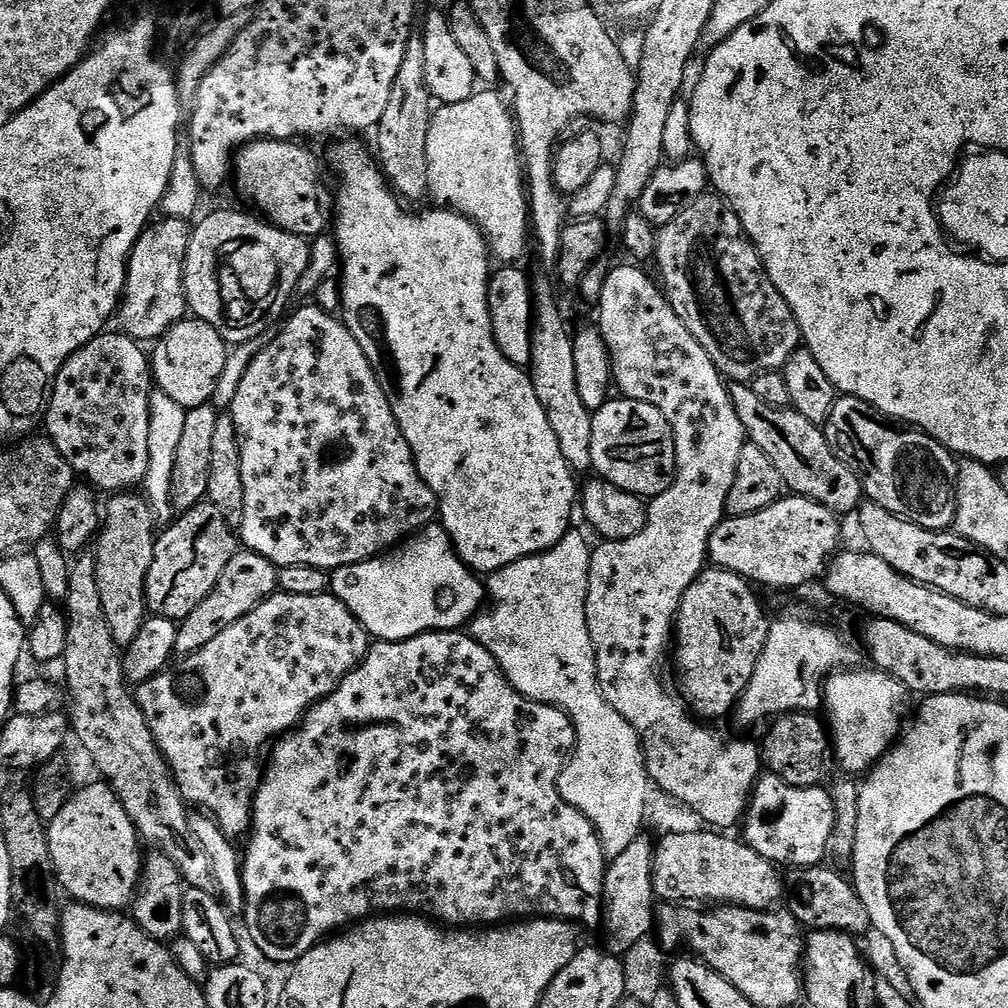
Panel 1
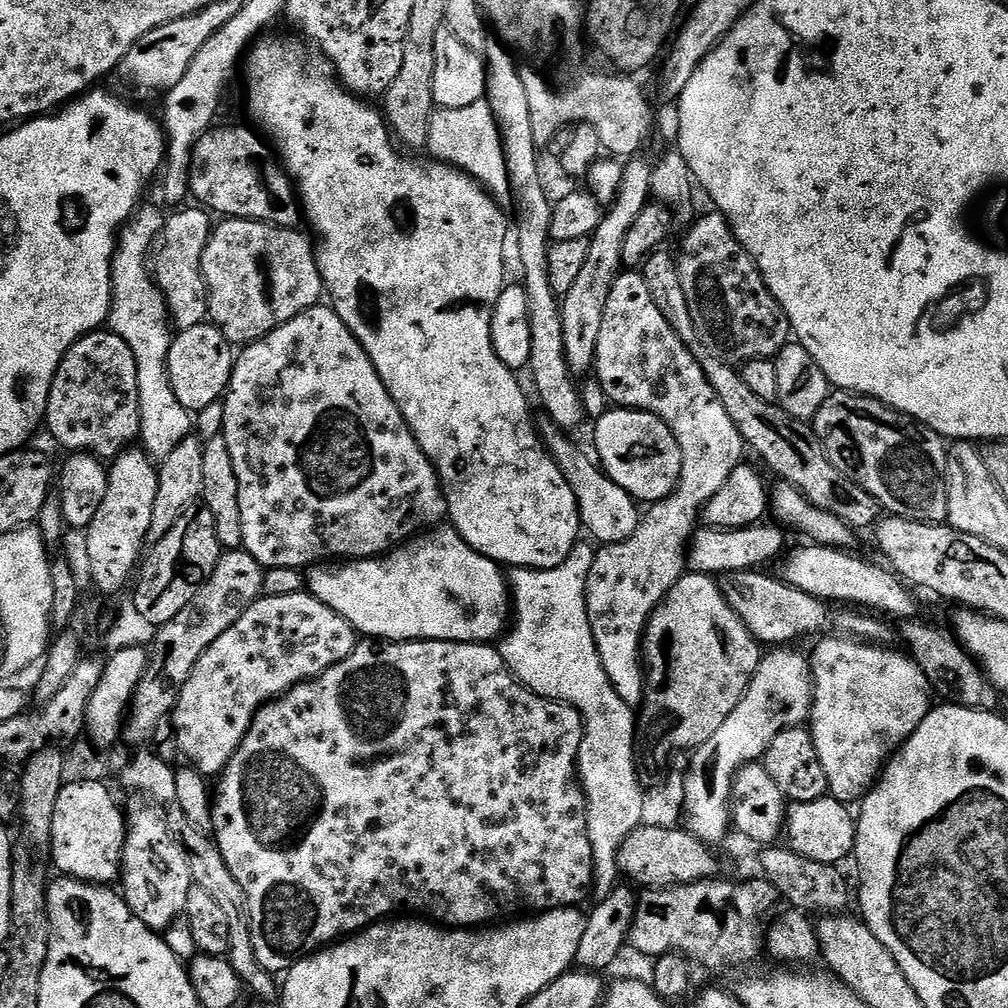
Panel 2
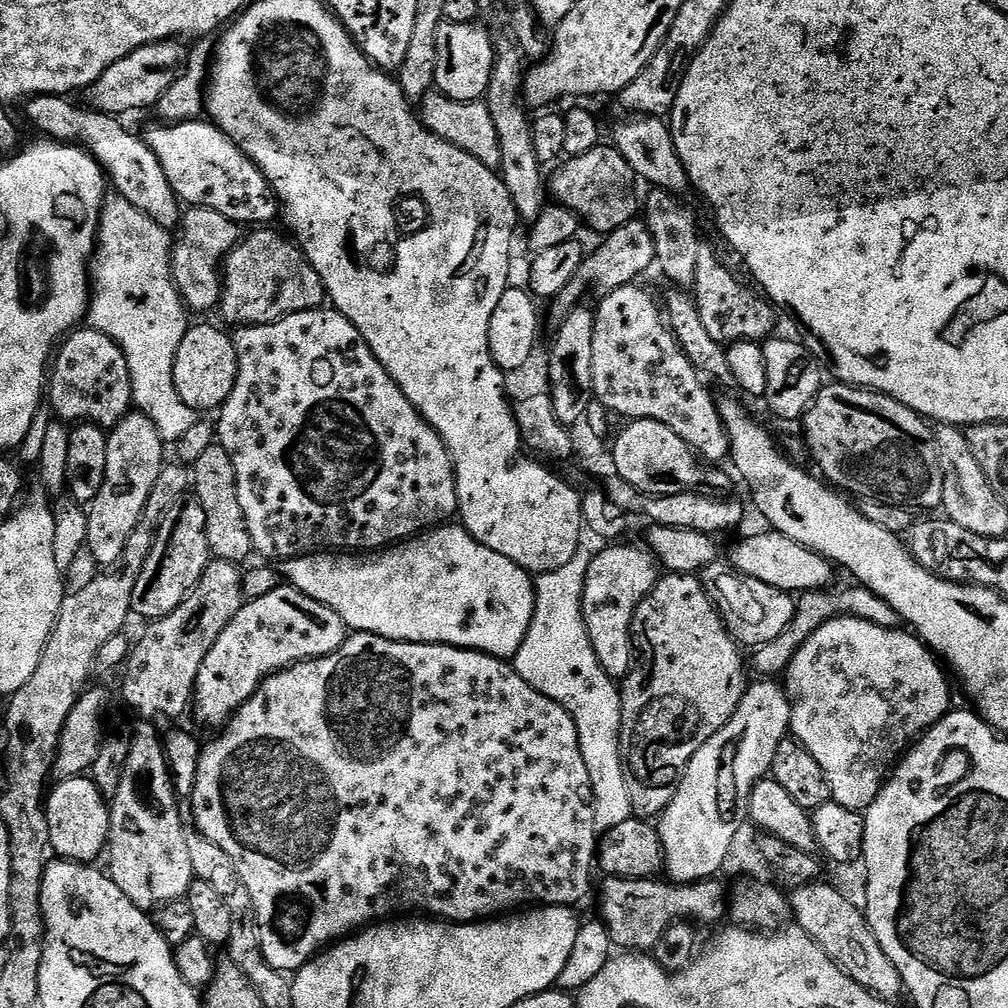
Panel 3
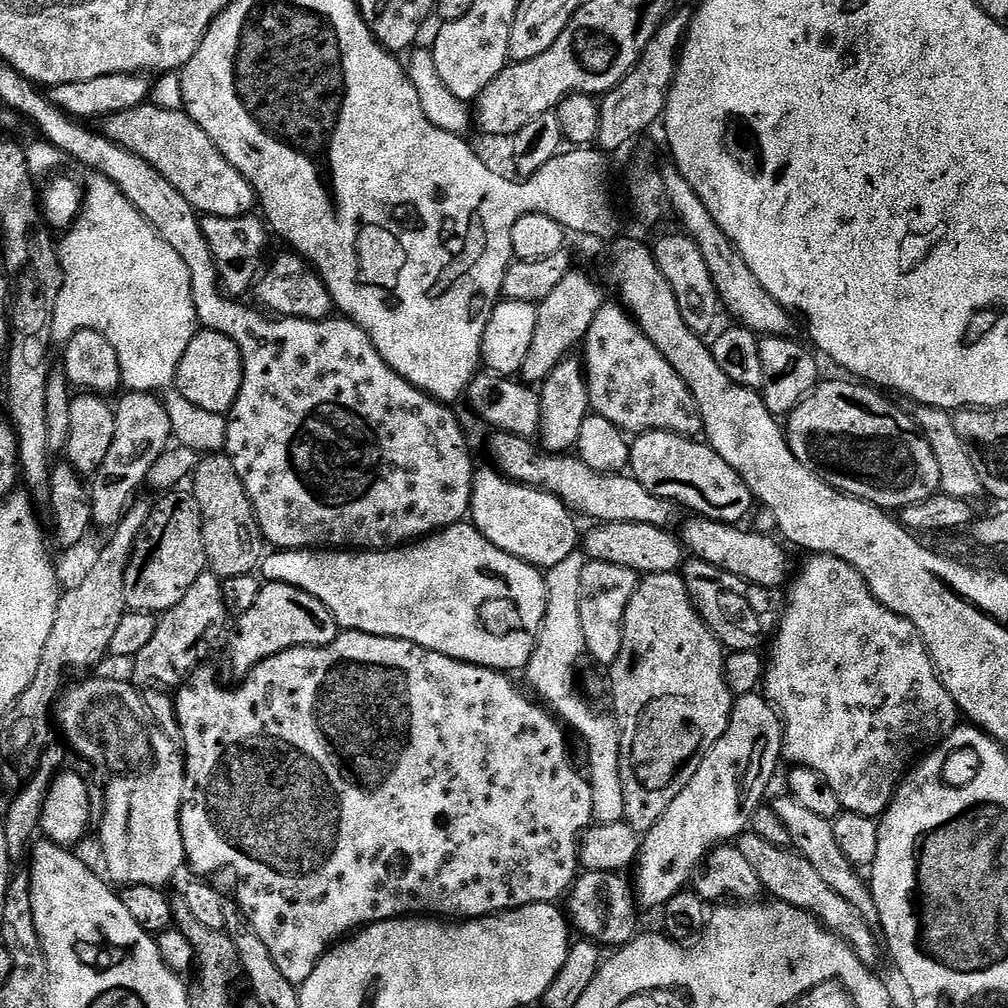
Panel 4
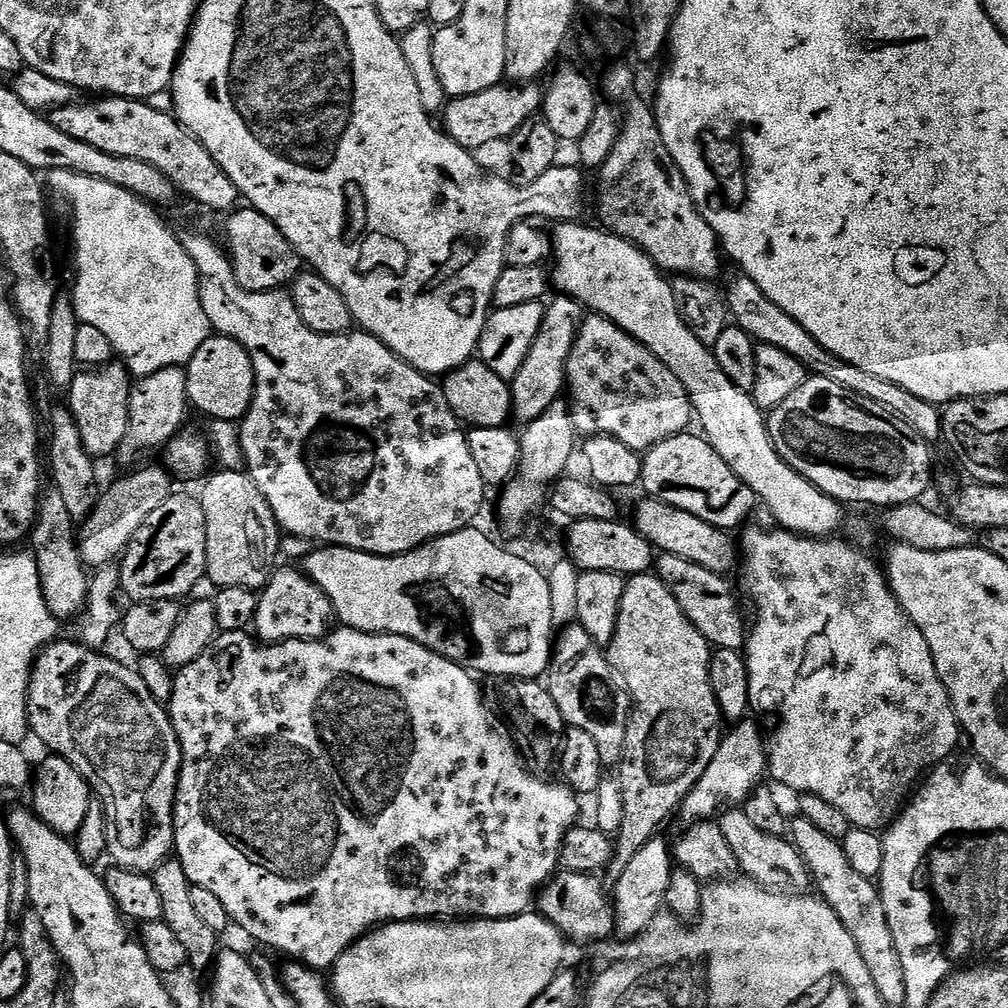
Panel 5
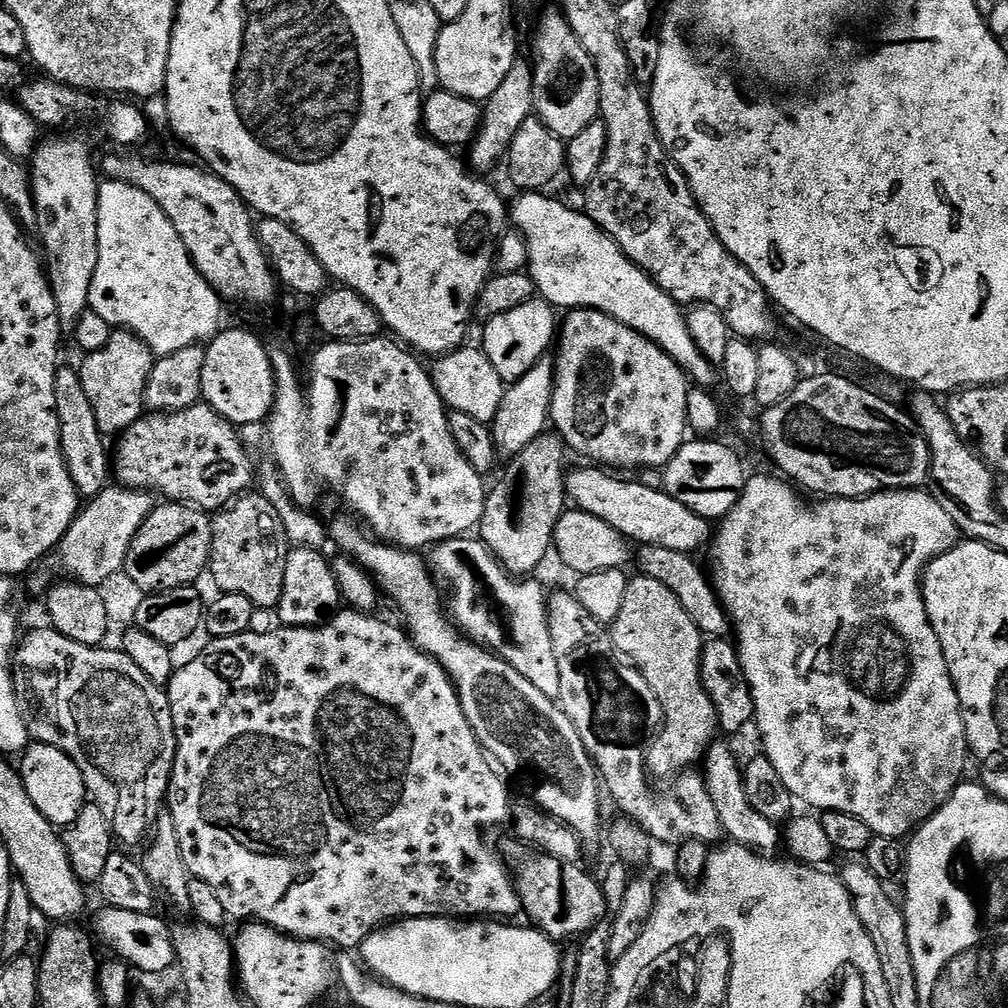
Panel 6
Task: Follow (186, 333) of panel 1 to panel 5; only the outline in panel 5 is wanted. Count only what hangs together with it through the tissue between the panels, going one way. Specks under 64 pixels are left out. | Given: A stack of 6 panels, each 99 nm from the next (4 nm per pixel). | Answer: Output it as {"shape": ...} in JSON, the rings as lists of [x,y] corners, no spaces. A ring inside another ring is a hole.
{"shape":[[[213,334],[208,337],[202,346],[192,355],[186,365],[186,394],[188,403],[193,409],[205,412],[212,420],[241,421],[254,398],[254,366],[250,362],[250,354],[237,340],[231,340],[229,336]]]}

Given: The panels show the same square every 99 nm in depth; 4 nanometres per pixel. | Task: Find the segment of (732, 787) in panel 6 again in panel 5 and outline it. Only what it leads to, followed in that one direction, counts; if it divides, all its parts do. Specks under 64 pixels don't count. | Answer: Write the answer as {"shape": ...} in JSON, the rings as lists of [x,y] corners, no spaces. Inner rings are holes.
{"shape":[[[740,806],[729,807],[719,817],[718,823],[722,834],[726,834],[726,842],[730,842],[730,850],[734,850],[734,858],[738,858],[741,873],[757,880],[763,888],[804,890],[807,889],[804,888],[807,884],[809,887],[810,873],[800,856],[800,851],[791,839],[784,836],[772,836],[769,832],[758,830],[758,826],[754,826],[754,822],[746,818],[744,809]]]}

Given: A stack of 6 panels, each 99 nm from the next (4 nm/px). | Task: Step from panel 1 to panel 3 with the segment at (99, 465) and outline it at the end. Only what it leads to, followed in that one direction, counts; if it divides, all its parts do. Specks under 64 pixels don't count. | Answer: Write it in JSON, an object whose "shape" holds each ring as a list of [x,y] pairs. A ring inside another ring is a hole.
{"shape":[[[81,326],[71,333],[59,345],[50,368],[50,379],[46,384],[46,400],[52,403],[59,419],[64,422],[83,422],[96,424],[97,427],[110,430],[118,421],[133,411],[132,383],[130,382],[130,366],[126,366],[126,354],[106,334],[87,326]]]}

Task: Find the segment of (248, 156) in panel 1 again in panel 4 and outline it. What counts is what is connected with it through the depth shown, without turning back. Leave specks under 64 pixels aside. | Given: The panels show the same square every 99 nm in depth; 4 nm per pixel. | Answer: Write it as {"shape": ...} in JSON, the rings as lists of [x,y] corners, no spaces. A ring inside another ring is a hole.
{"shape":[[[145,102],[134,106],[134,110],[122,110],[119,114],[104,117],[102,131],[118,146],[138,154],[138,158],[146,158],[146,162],[150,162],[150,166],[154,166],[154,170],[158,170],[158,174],[162,174],[162,178],[166,178],[166,182],[170,182],[170,186],[174,186],[174,190],[178,190],[178,194],[182,194],[182,198],[186,198],[197,213],[218,218],[238,218],[249,215],[252,207],[257,207],[258,197],[252,183],[230,164],[222,150],[218,150],[210,134],[206,134],[206,130],[195,124],[183,110],[160,108],[155,102]]]}

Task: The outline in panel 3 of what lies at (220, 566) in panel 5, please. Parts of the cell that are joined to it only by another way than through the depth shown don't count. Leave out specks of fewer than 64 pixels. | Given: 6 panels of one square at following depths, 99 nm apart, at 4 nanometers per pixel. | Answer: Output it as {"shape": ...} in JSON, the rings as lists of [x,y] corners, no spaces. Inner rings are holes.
{"shape":[[[214,443],[210,450],[202,453],[196,464],[191,465],[190,476],[194,481],[194,496],[200,501],[206,514],[206,538],[209,553],[217,560],[229,560],[239,565],[240,560],[253,555],[250,530],[246,526],[246,518],[242,514],[242,506],[238,506],[238,486],[234,474],[234,462],[230,454],[219,444]]]}

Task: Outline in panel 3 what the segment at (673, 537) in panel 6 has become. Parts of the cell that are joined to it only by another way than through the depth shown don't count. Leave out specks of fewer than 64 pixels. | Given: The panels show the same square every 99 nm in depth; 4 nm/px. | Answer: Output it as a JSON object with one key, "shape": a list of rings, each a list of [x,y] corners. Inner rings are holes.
{"shape":[[[775,530],[767,531],[738,541],[732,548],[731,567],[744,576],[758,578],[758,582],[766,582],[766,586],[774,586],[778,590],[793,594],[824,590],[833,583],[831,580],[834,568],[829,560],[822,558],[814,550],[786,538],[786,534]]]}

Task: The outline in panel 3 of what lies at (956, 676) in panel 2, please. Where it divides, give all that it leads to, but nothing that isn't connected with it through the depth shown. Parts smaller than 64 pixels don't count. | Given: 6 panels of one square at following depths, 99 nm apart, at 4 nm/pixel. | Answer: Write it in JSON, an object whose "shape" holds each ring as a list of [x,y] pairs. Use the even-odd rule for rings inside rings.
{"shape":[[[833,587],[831,590],[817,590],[815,592],[803,593],[798,600],[796,617],[792,619],[790,626],[786,626],[786,630],[782,630],[782,634],[778,638],[774,638],[774,642],[762,644],[751,653],[751,671],[753,668],[758,674],[757,677],[760,678],[783,677],[785,673],[787,673],[794,654],[798,654],[798,650],[802,650],[802,646],[808,639],[822,626],[826,626],[826,622],[837,620],[843,616],[862,618],[866,622],[874,622],[874,626],[882,626],[883,628],[901,627],[902,621],[898,610],[894,610],[894,606],[890,606],[890,602],[882,602],[882,598],[878,594],[874,594],[866,587],[851,587],[852,588]]]}

